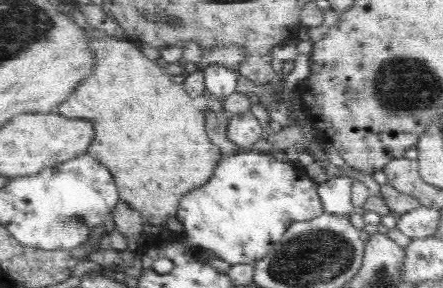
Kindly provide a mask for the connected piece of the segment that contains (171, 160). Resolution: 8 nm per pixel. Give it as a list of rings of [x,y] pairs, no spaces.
[[[92,33],[88,47],[96,58],[92,73],[77,84],[76,90],[59,104],[56,112],[68,118],[86,119],[93,124],[94,140],[87,152],[113,174],[120,200],[141,214],[151,214],[152,226],[163,224],[167,218],[175,216],[181,198],[212,178],[214,168],[223,158],[220,148],[209,139],[204,111],[195,108],[193,98],[189,97],[183,85],[175,83],[165,67],[147,59],[140,46],[126,38]]]

